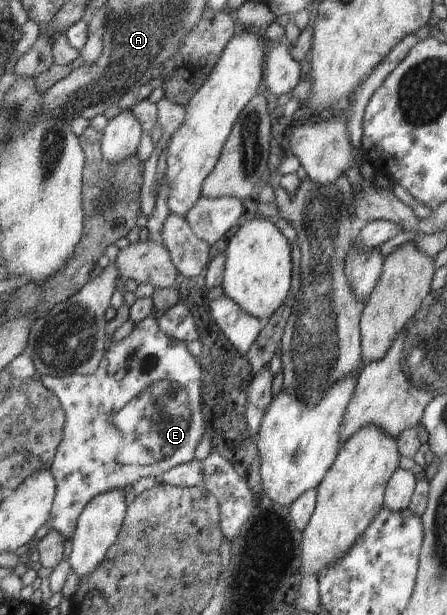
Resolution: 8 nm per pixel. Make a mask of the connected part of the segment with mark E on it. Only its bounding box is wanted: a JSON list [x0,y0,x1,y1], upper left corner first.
[41,316,206,542]

